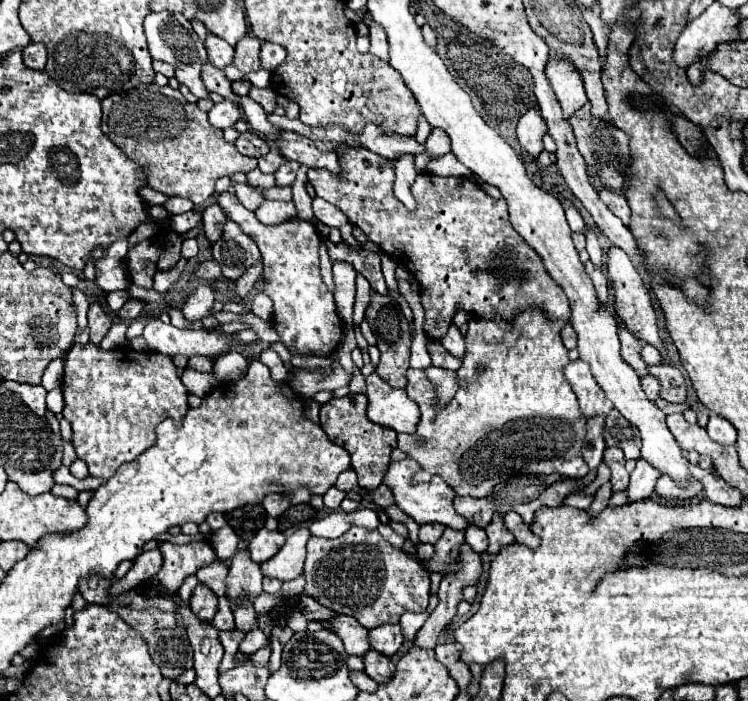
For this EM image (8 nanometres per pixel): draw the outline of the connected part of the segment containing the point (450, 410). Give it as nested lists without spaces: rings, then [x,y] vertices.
[[[529,308],[529,310],[519,312],[513,322],[507,322],[501,316],[495,316],[491,320],[471,318],[469,320],[469,330],[467,330],[467,336],[465,336],[465,358],[463,358],[461,368],[457,370],[459,390],[457,390],[457,394],[453,396],[453,400],[447,406],[439,406],[437,404],[435,388],[429,382],[425,370],[409,368],[409,374],[407,374],[409,384],[407,384],[405,392],[407,392],[409,398],[413,398],[419,404],[419,408],[421,408],[421,422],[419,422],[417,432],[413,436],[407,436],[407,434],[399,436],[399,448],[409,458],[413,458],[419,464],[419,472],[415,474],[413,484],[427,482],[427,480],[431,480],[431,476],[439,474],[445,482],[449,482],[449,486],[455,490],[455,494],[459,494],[459,496],[473,496],[473,498],[485,498],[485,496],[493,494],[493,488],[499,482],[511,480],[511,478],[521,476],[521,474],[551,474],[551,472],[559,472],[559,474],[563,474],[567,478],[583,478],[583,476],[587,476],[589,468],[587,468],[587,464],[585,464],[585,460],[581,456],[581,446],[583,446],[583,440],[585,440],[585,434],[587,434],[587,428],[585,428],[587,418],[581,414],[579,402],[575,398],[575,392],[569,386],[569,382],[565,380],[565,376],[563,376],[563,368],[569,364],[569,350],[563,346],[563,340],[561,340],[561,330],[563,330],[565,324],[567,324],[567,320],[549,320],[549,316],[545,316],[545,312],[539,310],[539,308]]]

